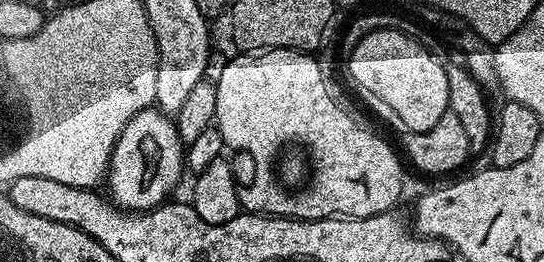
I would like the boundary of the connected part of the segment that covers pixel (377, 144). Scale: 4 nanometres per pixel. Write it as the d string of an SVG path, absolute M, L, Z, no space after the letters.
M266 49L256 55L237 55L234 59L226 60L223 67L223 75L215 82L217 86L217 120L215 127L221 133L226 146L233 147L237 141L237 136L241 137L261 137L253 146L249 153L253 156L253 177L257 180L257 189L253 189L244 198L243 205L246 210L254 213L263 213L275 217L294 217L304 221L318 221L324 217L374 217L380 213L390 212L393 204L401 197L401 161L397 158L397 153L381 137L376 137L369 129L364 129L343 106L337 105L335 98L329 94L329 85L325 82L325 73L321 70L321 65L316 61L316 56L305 51L296 49Z

